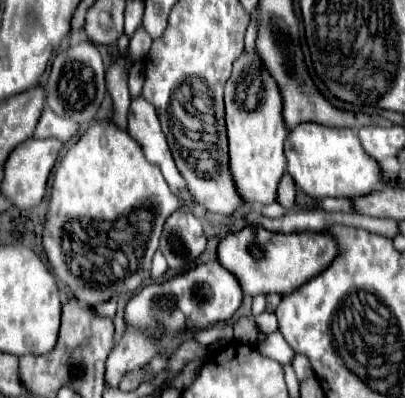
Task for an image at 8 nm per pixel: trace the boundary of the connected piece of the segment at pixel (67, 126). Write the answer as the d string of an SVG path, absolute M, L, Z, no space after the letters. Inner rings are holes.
M45 108L39 118L39 124L33 132L33 138L57 138L57 140L67 142L77 132L77 128L79 128L79 124L73 124L71 120L65 120L61 116L53 114L49 108Z

